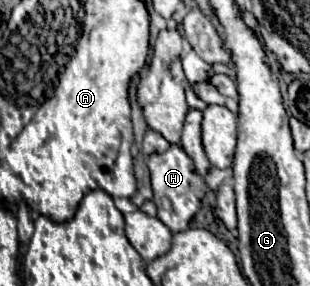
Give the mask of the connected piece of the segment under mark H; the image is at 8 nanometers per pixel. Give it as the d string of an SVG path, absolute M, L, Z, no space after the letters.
M170 145L164 153L150 155L148 157L148 169L150 169L150 177L152 177L154 203L158 207L158 219L172 233L188 229L188 221L200 209L200 201L202 201L204 193L208 191L206 181L194 173L194 165L180 145Z

